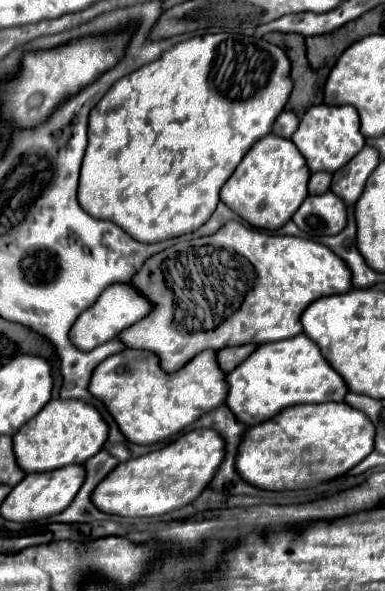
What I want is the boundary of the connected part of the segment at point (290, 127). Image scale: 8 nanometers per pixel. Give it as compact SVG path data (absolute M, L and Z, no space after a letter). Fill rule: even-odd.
M282 112L274 124L274 130L272 134L276 136L282 136L282 138L292 138L292 134L296 132L298 128L298 118L294 112Z

